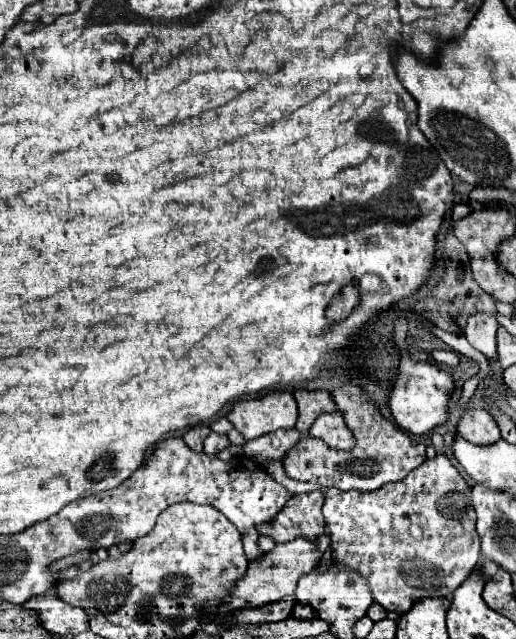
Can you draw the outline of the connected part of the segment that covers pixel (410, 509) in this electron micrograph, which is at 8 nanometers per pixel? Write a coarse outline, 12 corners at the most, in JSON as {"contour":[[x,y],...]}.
{"contour":[[437,454],[325,490],[337,564],[403,614],[479,562],[471,488]]}

